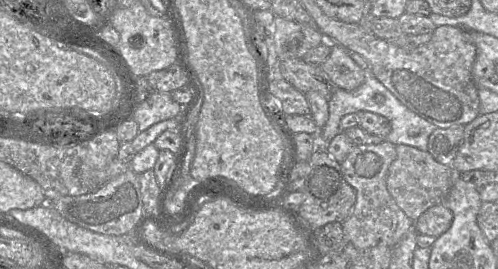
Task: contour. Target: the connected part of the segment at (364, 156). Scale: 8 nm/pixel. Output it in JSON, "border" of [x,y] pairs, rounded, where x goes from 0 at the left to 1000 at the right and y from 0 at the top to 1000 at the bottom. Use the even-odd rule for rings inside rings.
{"border":[[[769,520],[761,535],[713,539],[685,602],[689,651],[715,714],[711,770],[685,833],[697,900],[721,933],[761,903],[789,922],[829,848],[831,822],[801,773],[775,691],[777,643],[795,576],[795,539]]]}

